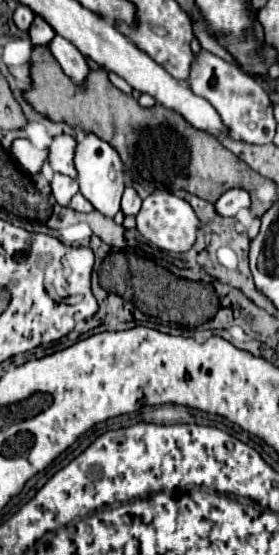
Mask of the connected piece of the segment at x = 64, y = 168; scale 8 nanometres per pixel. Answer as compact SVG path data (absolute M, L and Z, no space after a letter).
M60 134L60 136L54 136L52 138L52 144L50 144L50 158L48 158L48 164L54 172L60 172L60 174L66 174L70 178L76 178L76 168L74 168L74 146L76 146L76 140L74 136L70 134Z

